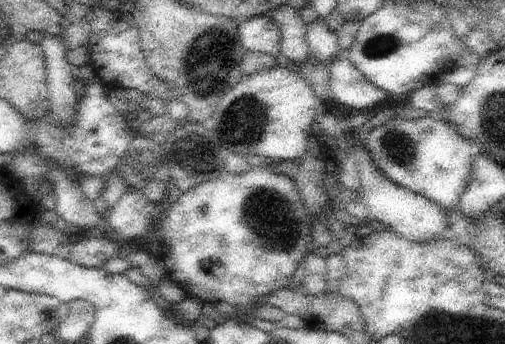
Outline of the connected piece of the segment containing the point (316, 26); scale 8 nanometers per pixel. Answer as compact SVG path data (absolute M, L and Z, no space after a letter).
M315 18L307 24L307 44L309 54L327 64L331 64L331 60L341 52L339 36L327 28L327 22L323 18Z

